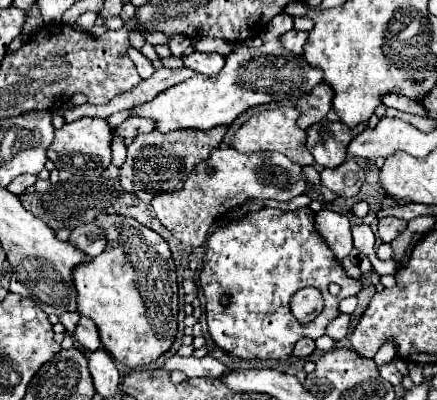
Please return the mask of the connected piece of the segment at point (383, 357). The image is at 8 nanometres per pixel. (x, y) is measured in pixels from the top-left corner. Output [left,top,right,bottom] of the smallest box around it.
[375,343,395,365]

